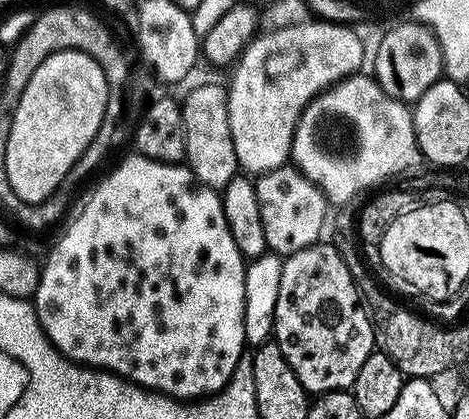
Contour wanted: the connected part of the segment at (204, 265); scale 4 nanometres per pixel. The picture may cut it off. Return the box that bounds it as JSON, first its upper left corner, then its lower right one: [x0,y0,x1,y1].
[33,153,247,401]

